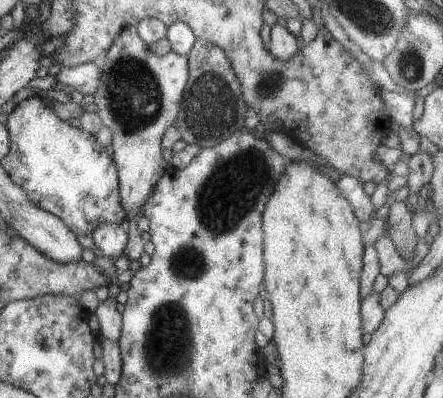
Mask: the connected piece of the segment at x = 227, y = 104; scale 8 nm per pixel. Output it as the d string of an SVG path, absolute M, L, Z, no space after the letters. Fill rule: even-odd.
M197 38L187 56L189 79L183 91L183 101L179 105L174 126L187 144L195 143L199 147L210 148L235 132L245 129L247 103L243 99L239 78L235 75L235 70L223 49ZM197 101L207 103L201 103L201 109L197 111Z

